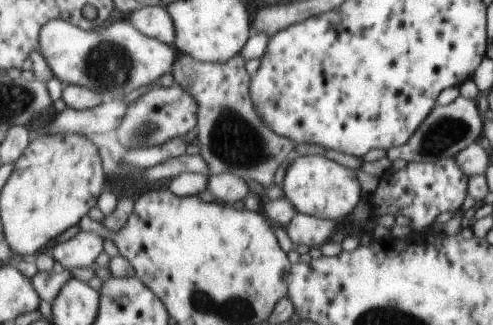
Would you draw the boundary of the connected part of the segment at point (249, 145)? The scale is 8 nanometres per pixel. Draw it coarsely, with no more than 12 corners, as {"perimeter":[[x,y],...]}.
{"perimeter":[[175,55],[173,82],[196,100],[206,176],[235,173],[281,200],[274,172],[295,142],[248,98],[242,56]]}

